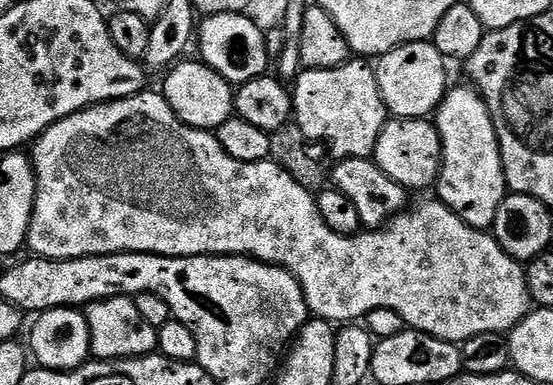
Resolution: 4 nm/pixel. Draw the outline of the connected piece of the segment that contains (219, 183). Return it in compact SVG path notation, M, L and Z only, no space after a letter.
M141 91L133 97L123 97L117 101L106 101L103 105L92 105L80 113L70 115L58 123L54 123L45 133L36 138L30 149L32 170L36 172L36 202L28 228L27 248L35 256L44 257L47 261L69 261L79 257L101 257L111 253L153 253L163 257L253 257L255 261L264 261L268 265L277 265L290 271L298 279L308 304L309 314L313 318L333 323L356 323L367 318L370 311L389 309L402 315L405 326L416 329L426 335L434 335L443 341L463 343L474 335L487 333L507 334L514 326L528 316L533 304L528 294L528 275L525 266L515 261L498 244L491 232L470 227L458 216L449 205L439 199L420 201L416 206L405 208L382 229L361 231L347 237L338 235L338 231L330 231L326 227L326 219L316 206L313 190L307 189L294 180L288 171L281 169L271 159L258 163L242 163L230 155L218 143L218 139L207 129L195 129L184 125L174 115L163 92L148 93Z

